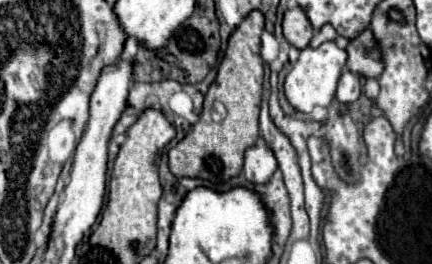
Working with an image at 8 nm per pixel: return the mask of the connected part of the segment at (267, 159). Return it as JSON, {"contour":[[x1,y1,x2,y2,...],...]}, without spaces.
{"contour":[[259,140,253,148,249,148,245,152,243,176,247,178,247,182,267,184,275,170,277,170,275,156,271,154,271,150,267,148,267,144,263,140]]}

